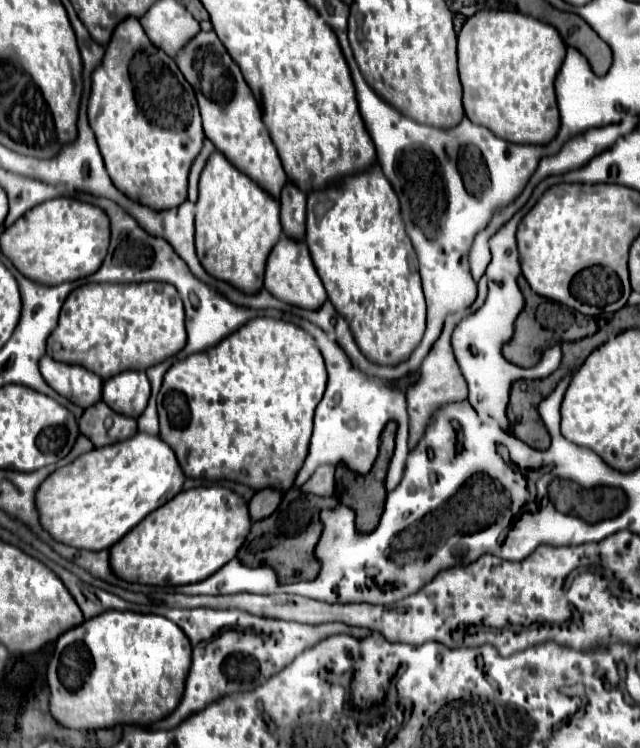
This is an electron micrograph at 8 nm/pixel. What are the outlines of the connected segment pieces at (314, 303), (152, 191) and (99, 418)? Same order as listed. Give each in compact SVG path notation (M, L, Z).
M282 235L282 239L276 243L276 247L272 249L268 263L266 263L266 279L264 279L264 289L276 297L282 303L300 307L300 309L320 309L326 303L326 291L324 285L314 269L314 263L310 259L310 251L304 245L304 241L294 241L286 235Z
M130 17L116 27L106 55L100 67L94 71L88 119L90 127L96 133L96 141L104 157L106 169L112 177L112 183L128 199L148 205L150 209L162 211L178 207L178 203L186 201L188 173L206 137L198 119L194 119L186 131L172 133L146 121L146 117L138 111L129 73L130 61L138 51L158 53L158 49L146 37L140 21Z
M104 401L84 411L78 421L78 429L94 443L94 447L104 447L110 443L130 439L138 431L136 421L132 417L114 413Z

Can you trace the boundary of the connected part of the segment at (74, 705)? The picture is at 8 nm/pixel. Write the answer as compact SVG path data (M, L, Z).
M106 611L94 619L84 621L82 625L66 631L58 641L56 641L56 649L54 649L54 659L48 665L48 687L50 687L50 713L52 717L66 729L74 729L74 731L98 731L98 729L112 729L116 725L152 725L154 721L160 721L164 717L170 715L170 711L174 711L184 695L184 685L186 685L186 677L192 665L192 647L188 637L182 633L182 629L178 629L178 625L174 625L172 621L166 621L160 615L142 615L142 613L132 613L132 611Z

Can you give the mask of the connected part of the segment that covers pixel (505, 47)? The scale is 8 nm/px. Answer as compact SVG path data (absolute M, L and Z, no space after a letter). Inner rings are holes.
M482 11L470 17L458 33L466 117L510 143L550 143L560 129L554 79L564 57L566 45L558 31L534 17L510 11Z

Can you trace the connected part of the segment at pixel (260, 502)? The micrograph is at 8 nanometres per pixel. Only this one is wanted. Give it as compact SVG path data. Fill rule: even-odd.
M262 489L258 491L250 503L248 503L248 513L250 513L250 519L252 521L260 521L260 519L266 519L268 515L272 515L280 503L280 493L274 491L274 489Z

